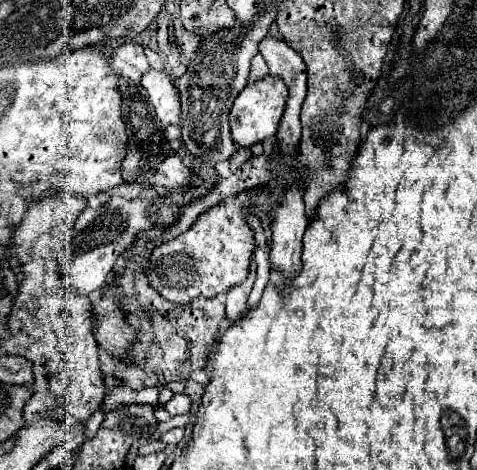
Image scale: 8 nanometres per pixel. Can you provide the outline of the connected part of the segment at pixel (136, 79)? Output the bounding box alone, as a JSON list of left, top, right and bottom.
[112,44,150,86]

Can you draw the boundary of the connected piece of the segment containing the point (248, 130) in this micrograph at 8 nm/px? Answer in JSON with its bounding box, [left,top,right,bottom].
[230,76,288,148]

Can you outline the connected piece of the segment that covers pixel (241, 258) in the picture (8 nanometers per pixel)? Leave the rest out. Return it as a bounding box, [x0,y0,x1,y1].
[144,192,256,306]

